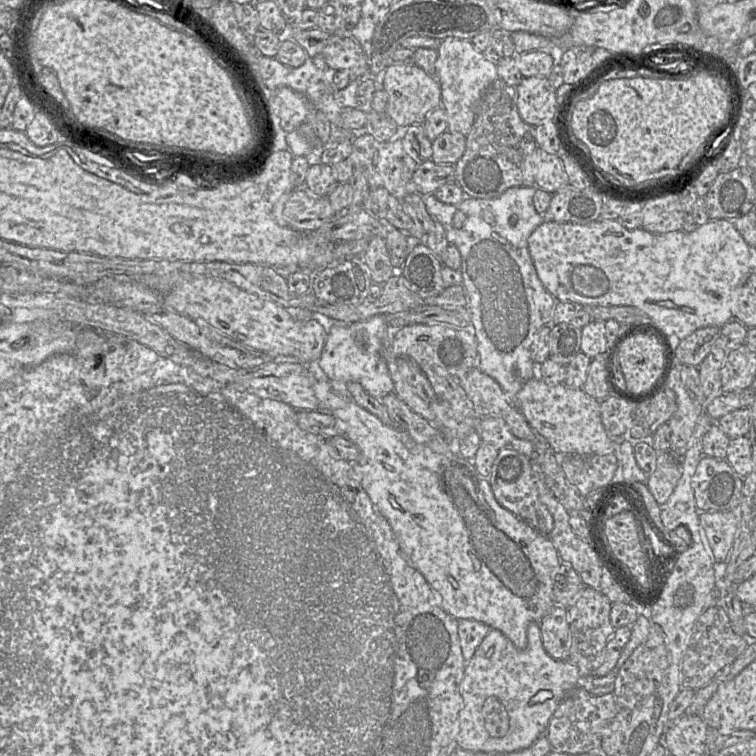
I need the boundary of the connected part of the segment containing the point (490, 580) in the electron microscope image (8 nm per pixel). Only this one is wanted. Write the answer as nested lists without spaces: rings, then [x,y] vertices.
[[[347,398],[344,407],[334,410],[332,416],[336,419],[340,432],[352,441],[359,449],[359,458],[353,464],[357,480],[369,495],[376,509],[385,517],[396,536],[401,551],[409,562],[424,576],[427,582],[438,594],[442,608],[455,619],[474,620],[486,624],[491,629],[500,631],[514,646],[523,650],[527,647],[527,629],[531,623],[539,622],[554,608],[553,587],[555,576],[564,565],[557,550],[548,535],[536,531],[528,523],[502,507],[495,499],[489,481],[485,478],[476,478],[473,462],[464,460],[452,453],[435,453],[428,446],[415,442],[408,434],[384,425],[381,420]]]

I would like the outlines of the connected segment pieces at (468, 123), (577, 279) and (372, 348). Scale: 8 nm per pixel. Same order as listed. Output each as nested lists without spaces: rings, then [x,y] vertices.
[[[455,37],[443,39],[437,53],[436,79],[441,88],[441,106],[447,115],[448,130],[467,136],[473,126],[481,97],[498,79],[497,65],[485,58],[470,40]]]
[[[598,220],[585,225],[545,221],[530,235],[528,248],[540,281],[557,301],[568,301],[581,306],[633,307],[645,315],[649,322],[666,333],[672,341],[684,339],[701,328],[720,328],[733,320],[734,307],[742,292],[742,286],[739,285],[745,282],[750,275],[750,247],[731,220],[709,220],[693,232],[674,231],[666,234],[653,234],[642,228],[628,230],[617,220]]]
[[[378,314],[354,323],[331,323],[319,365],[332,388],[340,395],[347,395],[348,382],[358,382],[373,397],[382,399],[394,390],[384,348],[388,345],[389,319],[392,315]]]

